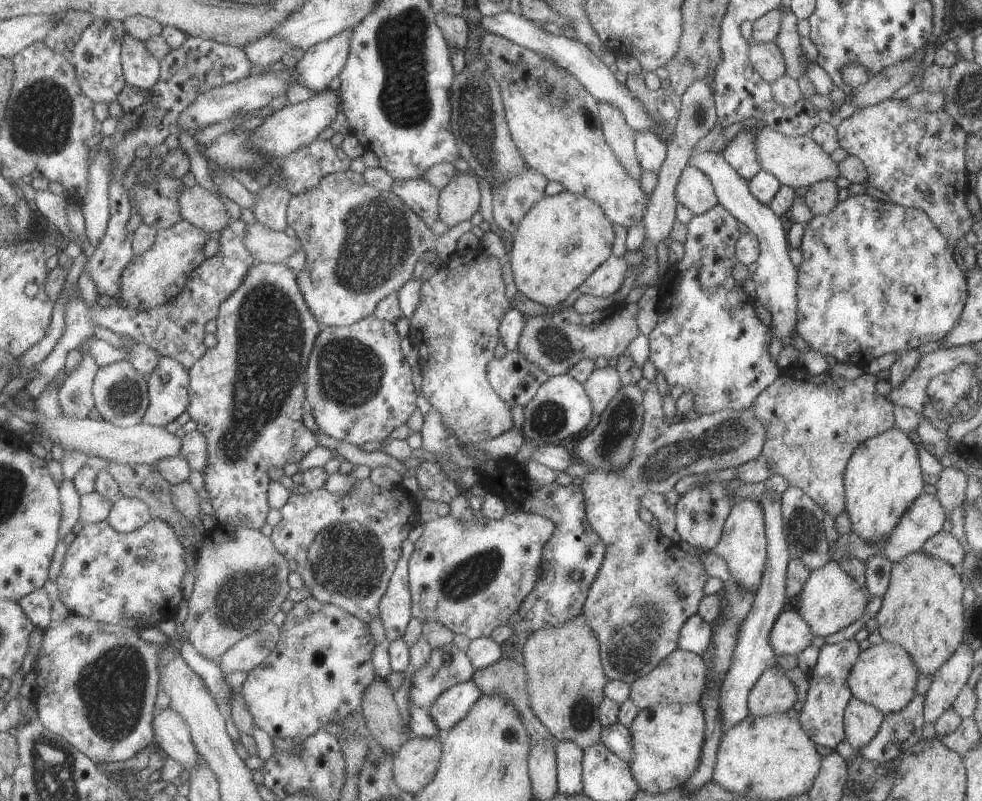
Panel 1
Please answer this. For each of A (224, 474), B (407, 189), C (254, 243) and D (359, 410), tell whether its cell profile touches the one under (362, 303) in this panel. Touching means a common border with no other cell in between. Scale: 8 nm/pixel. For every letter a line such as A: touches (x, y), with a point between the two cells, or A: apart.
A: touches (306, 301)
B: touches (411, 207)
C: touches (299, 240)
D: touches (348, 325)

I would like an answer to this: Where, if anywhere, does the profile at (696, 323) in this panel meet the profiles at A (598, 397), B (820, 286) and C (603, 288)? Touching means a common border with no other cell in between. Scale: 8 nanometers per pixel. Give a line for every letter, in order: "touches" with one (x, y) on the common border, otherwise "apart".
A: apart
B: apart
C: apart

